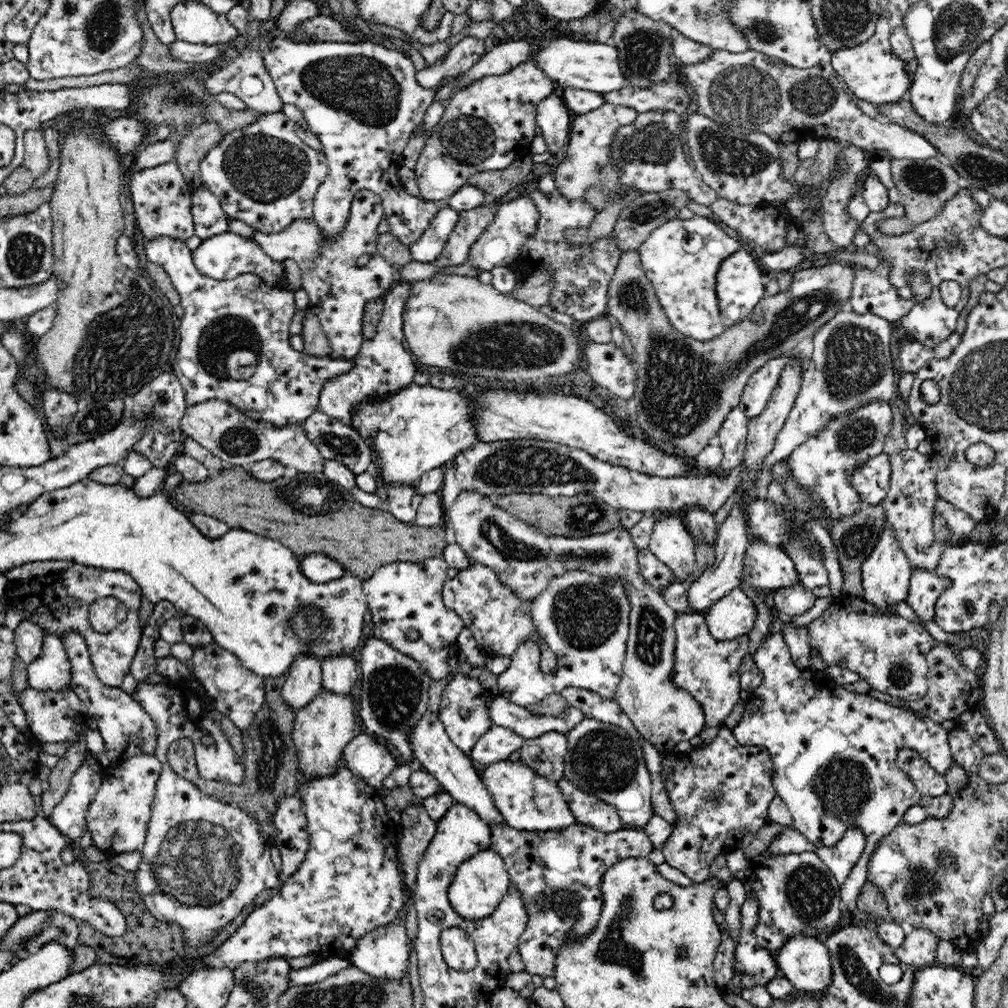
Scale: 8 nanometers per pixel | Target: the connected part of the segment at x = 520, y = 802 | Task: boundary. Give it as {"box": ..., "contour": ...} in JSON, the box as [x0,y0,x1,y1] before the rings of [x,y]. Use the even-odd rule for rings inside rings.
{"box":[480,760,577,831],"contour":[[[501,760],[480,766],[482,781],[505,824],[521,831],[549,831],[577,824],[556,783],[539,776],[522,761]]]}

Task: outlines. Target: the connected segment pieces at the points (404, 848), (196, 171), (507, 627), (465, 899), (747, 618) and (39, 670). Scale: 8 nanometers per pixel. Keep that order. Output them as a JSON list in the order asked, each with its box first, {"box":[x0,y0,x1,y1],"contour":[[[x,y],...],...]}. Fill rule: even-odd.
[{"box":[396,804,437,898],"contour":[[[423,804],[406,806],[406,810],[396,818],[403,833],[398,844],[400,861],[403,862],[401,879],[409,887],[413,898],[418,863],[422,861],[432,838],[436,836],[437,823],[429,818]]]},{"box":[173,122,228,188],"contour":[[[204,122],[198,127],[194,127],[190,134],[187,134],[178,144],[177,151],[173,160],[181,169],[183,179],[195,188],[201,188],[200,182],[200,161],[205,154],[228,132],[223,130],[215,122]]]},{"box":[442,558,556,674],"contour":[[[470,558],[469,565],[444,584],[442,594],[445,607],[455,612],[464,621],[465,627],[473,632],[479,652],[487,659],[492,656],[512,657],[522,642],[534,642],[541,652],[541,659],[535,662],[535,667],[546,674],[555,671],[556,655],[532,623],[530,600],[520,599],[508,585],[499,580],[490,567]]]},{"box":[447,848,512,921],"contour":[[[491,848],[478,852],[476,856],[470,856],[470,859],[458,865],[447,895],[454,912],[462,919],[478,921],[491,916],[496,911],[498,904],[510,888],[512,884],[505,862]]]},{"box":[705,587,756,641],"contour":[[[740,587],[734,588],[705,613],[709,633],[720,641],[748,635],[756,624],[756,607]]]},{"box":[27,630,72,692],"contour":[[[44,630],[42,652],[34,662],[30,662],[27,682],[34,690],[58,692],[70,687],[72,673],[70,659],[62,639]]]}]

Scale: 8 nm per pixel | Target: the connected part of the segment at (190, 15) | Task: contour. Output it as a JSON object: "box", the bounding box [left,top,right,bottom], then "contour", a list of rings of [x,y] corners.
{"box":[171,1,239,44],"contour":[[[184,1],[171,10],[171,23],[178,40],[190,44],[226,44],[239,31],[225,17],[199,1]]]}

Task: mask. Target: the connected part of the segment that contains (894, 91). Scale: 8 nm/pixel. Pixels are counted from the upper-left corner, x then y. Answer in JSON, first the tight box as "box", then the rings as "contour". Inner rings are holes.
{"box":[828,10,911,106],"contour":[[[883,10],[878,17],[875,33],[860,44],[850,48],[843,48],[828,56],[828,61],[833,66],[840,78],[856,99],[862,99],[872,103],[874,106],[888,104],[902,100],[904,94],[911,85],[910,73],[906,69],[905,61],[896,56],[891,49],[890,13]]]}

